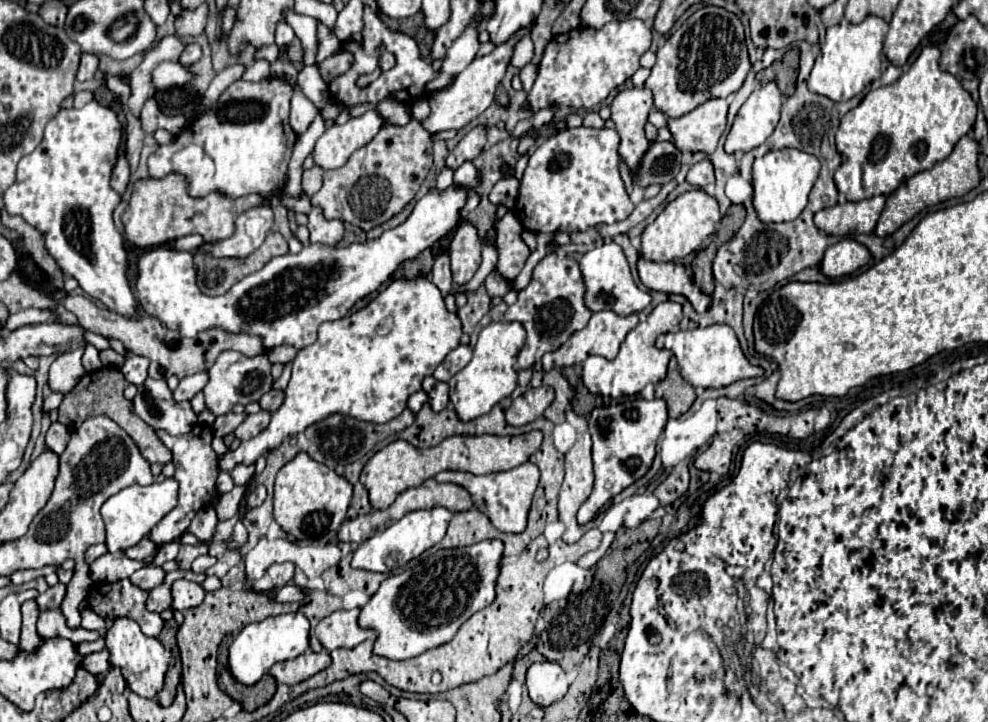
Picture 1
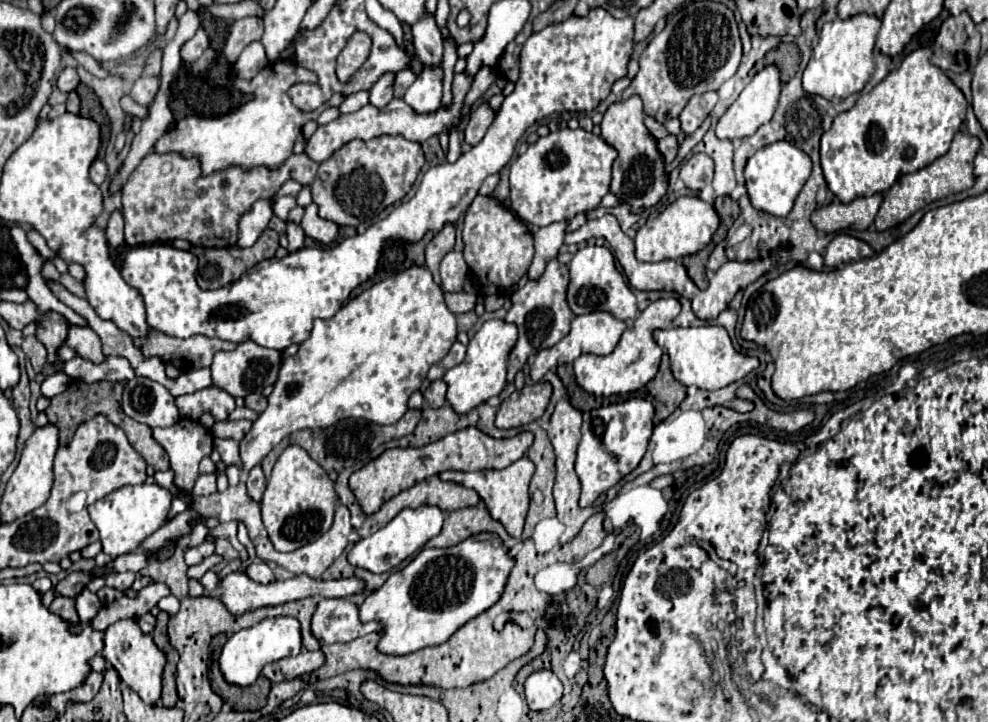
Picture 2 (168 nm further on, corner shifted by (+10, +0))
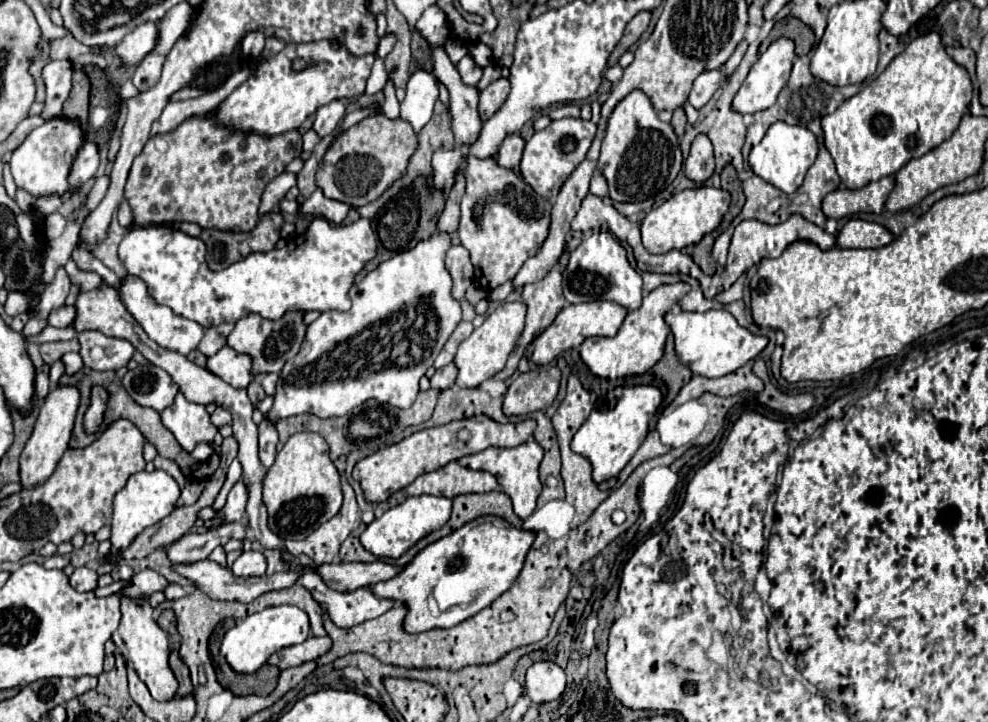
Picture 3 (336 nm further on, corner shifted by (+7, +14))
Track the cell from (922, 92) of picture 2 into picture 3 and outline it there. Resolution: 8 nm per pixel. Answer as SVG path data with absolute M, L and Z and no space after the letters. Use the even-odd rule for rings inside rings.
M937 32L919 36L909 42L909 46L891 60L881 76L877 76L869 86L865 86L859 94L845 100L833 114L821 120L825 134L825 148L831 152L837 174L841 176L847 188L863 188L873 180L895 174L901 166L905 166L913 158L921 158L955 132L967 106L971 102L971 78L963 66L953 62L953 58L945 52L941 36Z

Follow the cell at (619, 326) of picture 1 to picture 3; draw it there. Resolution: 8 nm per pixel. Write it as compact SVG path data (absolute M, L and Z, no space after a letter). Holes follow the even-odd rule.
M595 300L595 302L583 302L583 304L569 304L565 306L557 318L551 322L549 328L545 328L537 338L535 338L535 350L533 350L533 362L539 366L549 364L557 354L571 350L579 346L585 338L589 336L615 336L617 330L621 328L625 320L627 310L615 302L609 300Z

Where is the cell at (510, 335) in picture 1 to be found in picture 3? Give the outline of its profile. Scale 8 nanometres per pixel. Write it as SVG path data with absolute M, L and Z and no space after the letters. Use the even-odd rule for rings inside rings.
M523 302L501 304L495 312L491 312L487 316L483 326L475 328L473 334L459 346L457 356L455 356L455 364L459 368L457 384L461 388L477 388L481 382L493 378L497 372L503 370L509 354L513 352L513 348L515 348L515 344L523 332L525 312L527 312L527 306Z

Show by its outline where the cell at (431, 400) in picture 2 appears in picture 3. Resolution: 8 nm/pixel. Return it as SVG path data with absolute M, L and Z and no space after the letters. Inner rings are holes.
M451 362L451 364L439 368L433 374L431 388L435 388L435 390L447 390L447 388L451 388L455 384L455 378L457 378L457 366Z

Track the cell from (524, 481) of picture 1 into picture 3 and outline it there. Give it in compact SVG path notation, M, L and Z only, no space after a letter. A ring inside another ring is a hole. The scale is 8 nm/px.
M529 438L525 444L521 446L515 446L515 448L487 448L487 450L481 450L477 454L469 454L469 456L463 456L459 460L459 464L471 468L471 470L485 470L485 472L491 472L499 484L503 486L503 492L513 500L513 510L515 514L525 520L527 516L533 514L535 510L535 504L537 504L537 498L541 494L541 480L539 480L539 464L543 460L543 448L533 440Z

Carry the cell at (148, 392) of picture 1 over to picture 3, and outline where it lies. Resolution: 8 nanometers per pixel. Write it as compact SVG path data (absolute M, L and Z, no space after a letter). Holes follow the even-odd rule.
M143 364L129 370L123 378L123 386L137 404L155 408L157 412L171 406L175 394L179 392L179 386L171 380L171 376L153 364Z

